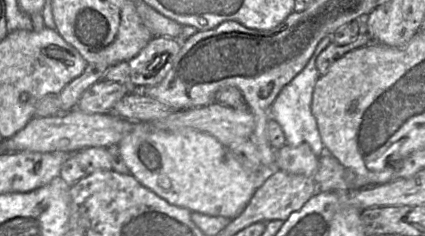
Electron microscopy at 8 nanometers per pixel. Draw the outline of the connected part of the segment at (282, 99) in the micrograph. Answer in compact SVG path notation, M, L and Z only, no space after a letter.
M325 36L317 45L307 65L286 86L282 88L269 109L270 118L274 119L282 128L286 144L298 146L302 143L309 144L312 152L319 157L325 152L317 122L311 110L312 95L315 83L321 76L316 67L318 55L332 42L332 36Z

